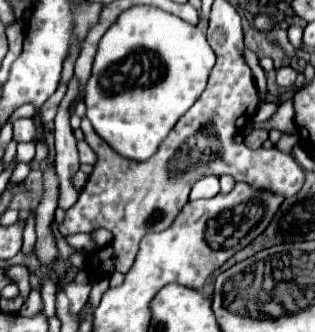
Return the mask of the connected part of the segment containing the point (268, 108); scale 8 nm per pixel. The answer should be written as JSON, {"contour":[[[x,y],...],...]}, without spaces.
{"contour":[[[262,103],[258,106],[257,114],[254,115],[253,121],[263,122],[269,120],[277,108],[278,106],[275,103]]]}

